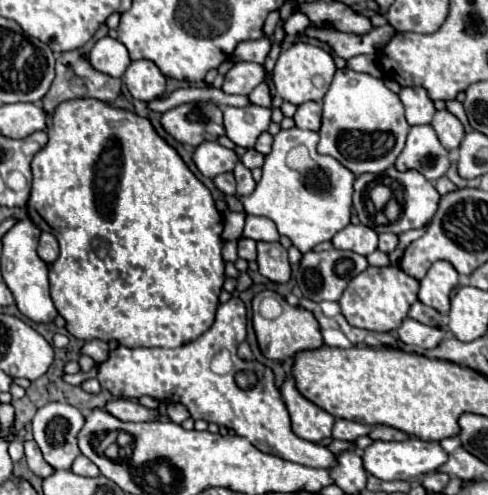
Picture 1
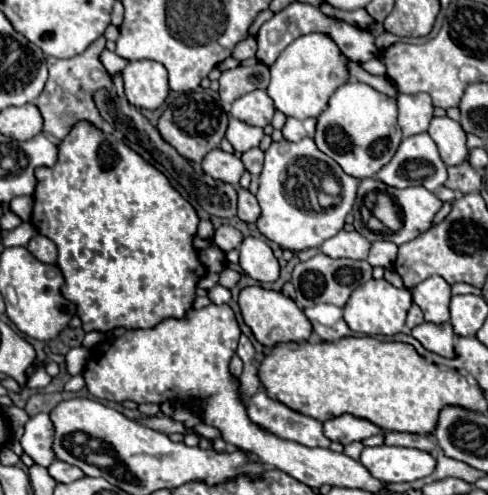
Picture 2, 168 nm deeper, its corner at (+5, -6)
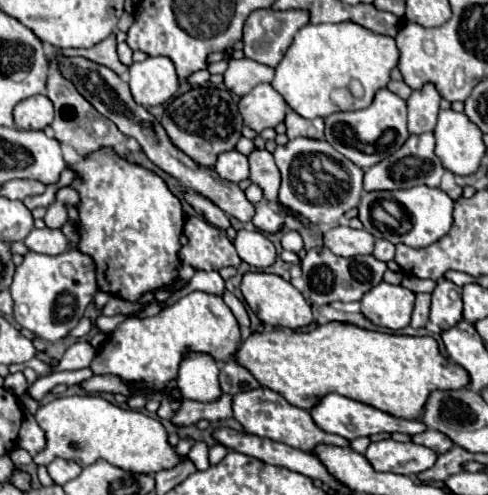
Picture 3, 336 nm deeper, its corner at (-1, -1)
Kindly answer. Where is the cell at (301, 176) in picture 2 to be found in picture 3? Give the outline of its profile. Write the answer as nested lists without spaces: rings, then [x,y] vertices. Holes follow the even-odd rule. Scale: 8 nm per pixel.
[[[299,137],[289,141],[283,147],[275,149],[275,163],[281,171],[281,189],[277,195],[277,205],[283,209],[283,213],[303,227],[317,227],[317,225],[333,225],[337,223],[351,207],[359,205],[361,193],[363,193],[363,171],[355,167],[349,159],[345,159],[341,153],[337,153],[327,141],[323,139],[307,139]],[[321,157],[331,157],[337,161],[349,175],[347,181],[337,181],[333,175],[323,171]],[[313,187],[319,189],[319,193],[313,193]]]

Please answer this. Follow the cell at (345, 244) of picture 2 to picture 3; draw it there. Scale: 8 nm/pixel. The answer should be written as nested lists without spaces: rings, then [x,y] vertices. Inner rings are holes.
[[[333,227],[323,237],[325,237],[325,247],[329,247],[335,255],[341,255],[341,257],[373,253],[375,239],[365,229],[359,231],[351,227]]]

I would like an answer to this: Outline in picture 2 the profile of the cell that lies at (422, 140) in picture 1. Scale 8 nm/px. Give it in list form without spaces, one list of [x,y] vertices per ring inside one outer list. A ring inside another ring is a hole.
[[[417,134],[417,136],[409,136],[409,138],[403,138],[399,150],[395,152],[393,160],[381,168],[377,172],[377,180],[381,180],[383,184],[387,186],[393,186],[393,188],[409,188],[409,186],[423,186],[427,188],[429,192],[435,192],[439,186],[445,184],[447,180],[447,168],[437,152],[437,146],[435,142],[431,140],[429,134]]]

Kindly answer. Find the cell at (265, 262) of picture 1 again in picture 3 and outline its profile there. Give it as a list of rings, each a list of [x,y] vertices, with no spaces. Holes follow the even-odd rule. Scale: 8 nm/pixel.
[[[237,231],[237,239],[233,241],[239,257],[251,267],[265,269],[271,267],[277,259],[275,245],[261,231]]]

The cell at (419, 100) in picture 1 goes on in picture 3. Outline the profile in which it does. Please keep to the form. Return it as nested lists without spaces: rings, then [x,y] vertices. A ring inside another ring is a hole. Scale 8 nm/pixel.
[[[427,83],[425,87],[411,93],[411,97],[407,99],[409,133],[421,135],[421,133],[435,129],[437,113],[439,113],[439,101],[441,101],[441,97],[431,83]]]

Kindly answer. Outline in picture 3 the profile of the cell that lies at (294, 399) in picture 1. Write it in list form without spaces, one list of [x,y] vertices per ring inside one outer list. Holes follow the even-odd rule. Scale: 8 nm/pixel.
[[[257,387],[255,391],[245,391],[245,393],[235,395],[233,413],[235,413],[235,419],[245,427],[247,433],[253,433],[257,437],[267,437],[271,441],[279,441],[279,443],[285,443],[285,445],[301,449],[301,451],[313,451],[313,447],[317,443],[331,443],[331,445],[341,445],[341,447],[349,445],[347,439],[343,439],[339,435],[329,435],[323,429],[319,429],[317,423],[311,419],[309,411],[289,405],[279,393],[275,393],[267,387]]]

